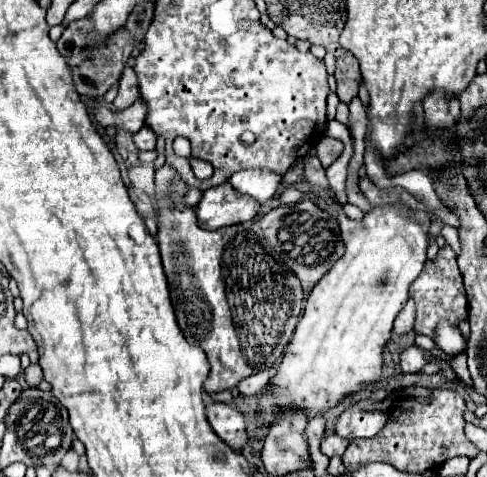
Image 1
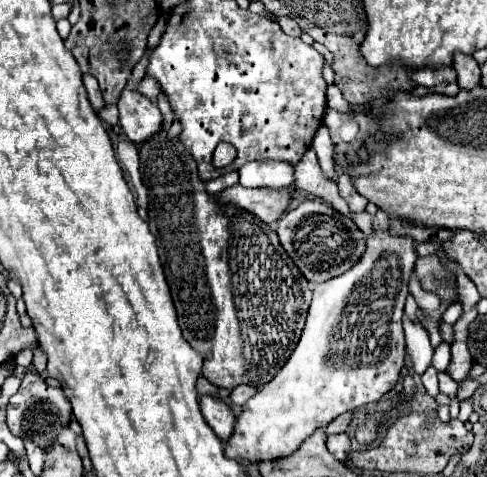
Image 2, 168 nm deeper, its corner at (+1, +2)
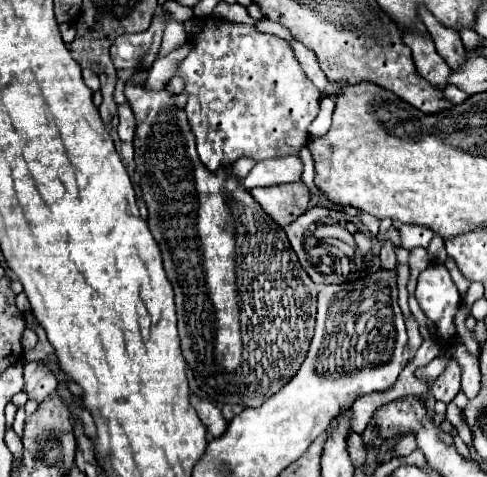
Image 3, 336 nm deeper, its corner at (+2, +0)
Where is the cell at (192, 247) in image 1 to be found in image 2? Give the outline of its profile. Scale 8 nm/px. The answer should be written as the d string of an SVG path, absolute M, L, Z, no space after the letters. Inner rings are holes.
M164 129L140 145L140 173L148 189L150 231L156 237L160 263L178 311L178 323L184 339L204 359L202 375L212 385L228 391L242 383L262 389L288 361L302 335L312 299L306 277L282 249L276 231L268 223L242 207L220 205L218 197L206 193L194 157L180 141L170 141Z

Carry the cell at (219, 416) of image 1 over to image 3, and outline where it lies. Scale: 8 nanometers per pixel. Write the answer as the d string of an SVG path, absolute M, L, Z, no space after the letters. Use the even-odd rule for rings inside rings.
M191 395L191 405L195 407L199 419L203 421L203 425L207 427L207 431L213 435L213 437L221 437L227 429L227 421L221 413L221 409L217 405L213 405L211 401L207 399L201 399L197 395Z

